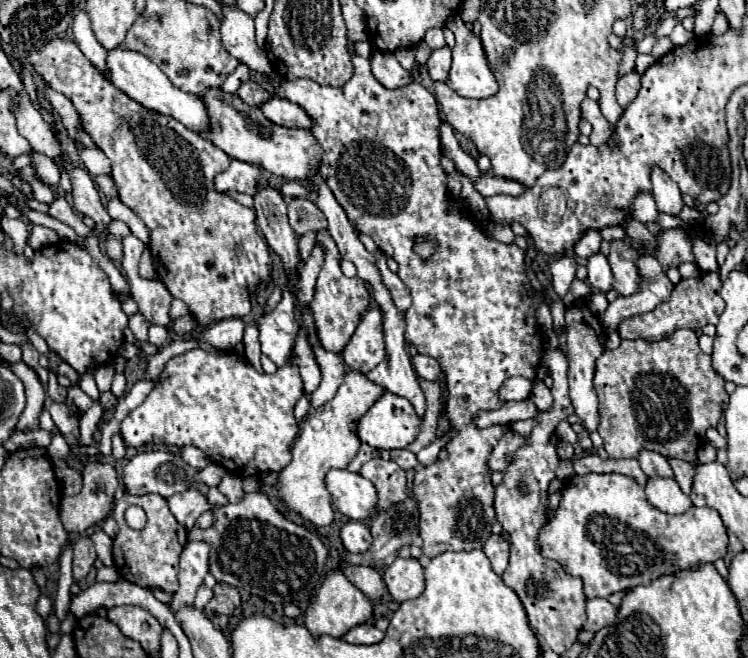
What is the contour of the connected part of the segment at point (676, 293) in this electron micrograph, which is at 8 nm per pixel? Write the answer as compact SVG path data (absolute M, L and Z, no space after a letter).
M720 269L702 273L700 277L690 277L690 279L680 279L680 283L674 287L670 301L660 303L654 311L634 315L624 319L618 327L620 339L644 339L644 341L660 341L668 335L672 335L676 329L692 329L700 331L704 325L718 323L720 313L724 311L724 299L720 297L722 281L720 281Z

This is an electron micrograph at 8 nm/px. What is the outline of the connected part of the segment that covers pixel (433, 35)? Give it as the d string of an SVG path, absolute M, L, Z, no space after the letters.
M436 27L436 29L428 31L426 37L424 37L424 43L426 43L430 49L440 49L440 47L444 47L444 45L446 45L446 41L444 41L444 29L442 29L442 27Z

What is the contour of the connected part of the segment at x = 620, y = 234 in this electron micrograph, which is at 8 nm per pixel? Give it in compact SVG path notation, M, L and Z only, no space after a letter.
M606 227L606 229L602 229L602 237L608 243L612 243L616 239L628 239L628 235L626 235L626 231L622 227Z

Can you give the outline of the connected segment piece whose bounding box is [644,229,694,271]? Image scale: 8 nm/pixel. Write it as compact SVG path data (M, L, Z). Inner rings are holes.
M668 229L668 231L664 231L662 235L658 235L658 251L654 253L654 251L644 249L644 253L654 255L662 263L664 271L670 265L678 267L680 263L694 261L690 239L688 239L686 231L680 231L680 229Z

